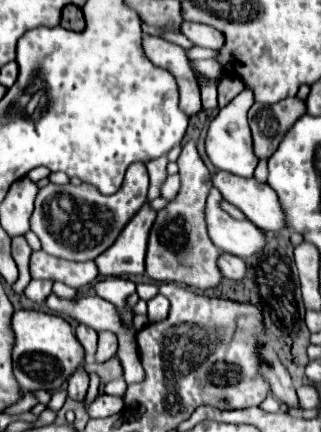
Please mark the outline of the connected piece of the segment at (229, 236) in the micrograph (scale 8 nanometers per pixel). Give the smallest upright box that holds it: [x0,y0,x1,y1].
[206,187,266,258]

